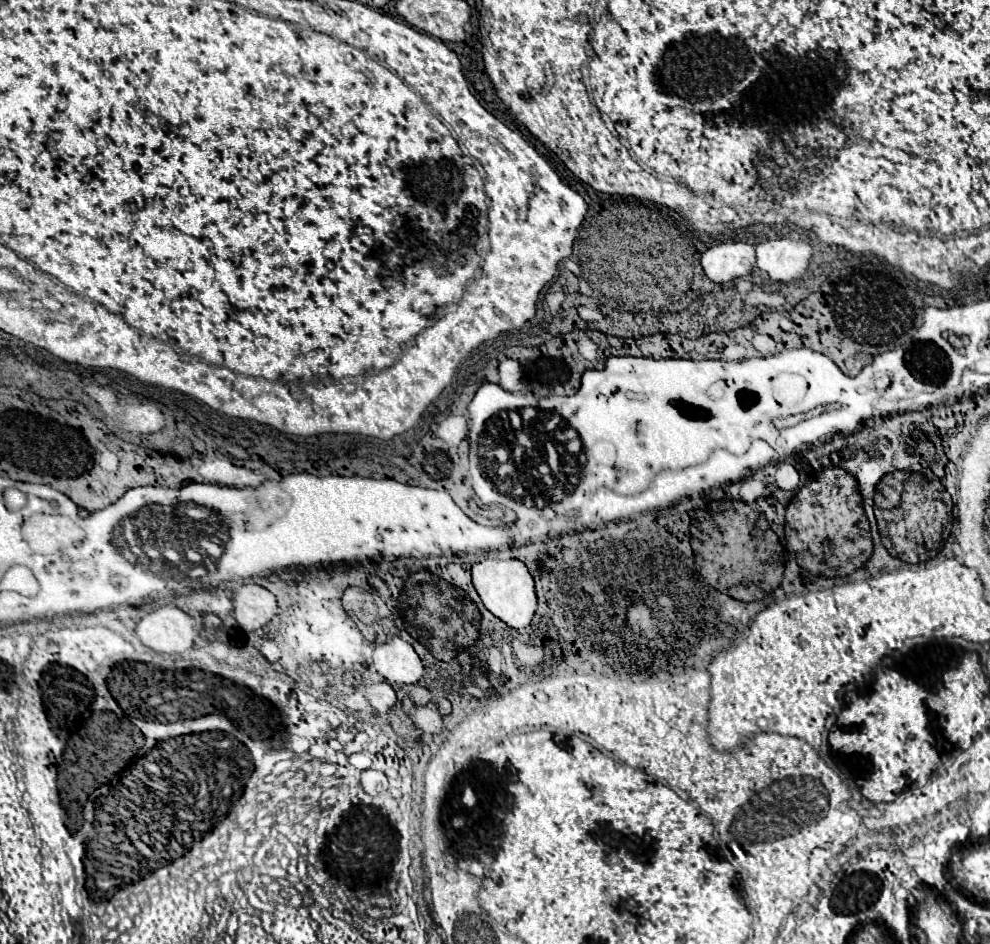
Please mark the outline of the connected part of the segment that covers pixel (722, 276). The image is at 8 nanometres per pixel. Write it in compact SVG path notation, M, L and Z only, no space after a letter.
M747 242L715 244L701 256L701 266L713 282L731 282L733 278L747 276L753 270L755 246Z

